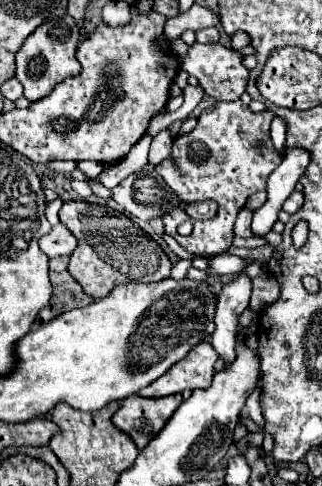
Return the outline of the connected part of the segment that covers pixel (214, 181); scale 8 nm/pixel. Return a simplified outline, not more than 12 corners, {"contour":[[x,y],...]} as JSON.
{"contour":[[242,100],[200,114],[158,174],[182,204],[218,202],[214,220],[166,222],[196,256],[232,246],[248,196],[282,160],[274,112]]}

